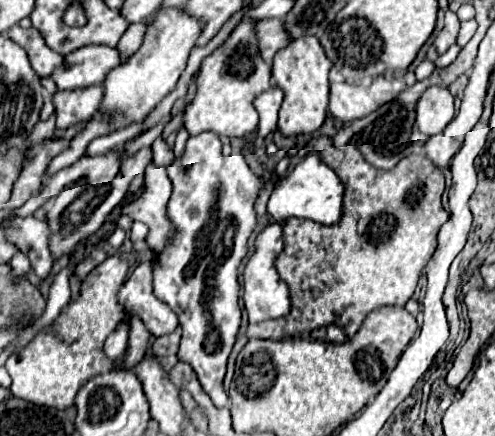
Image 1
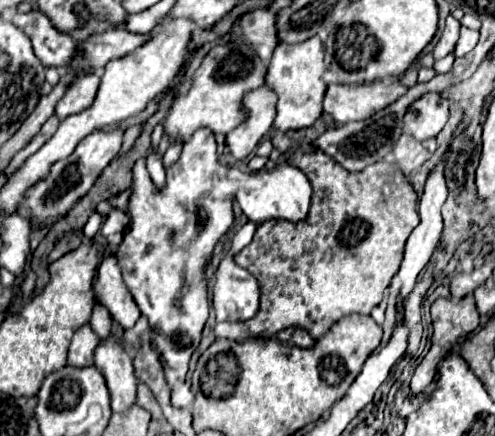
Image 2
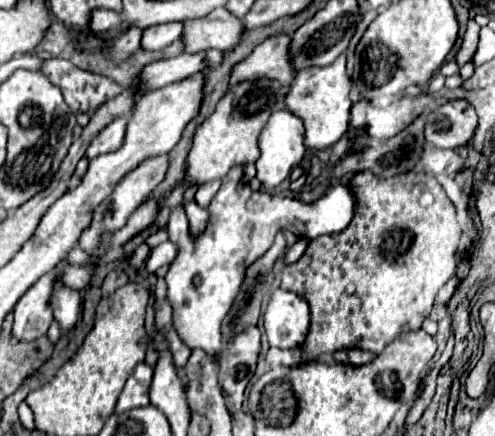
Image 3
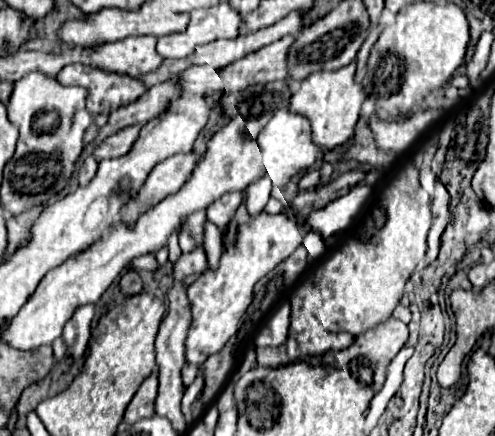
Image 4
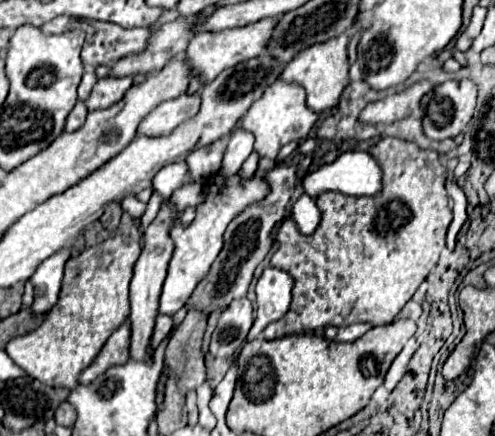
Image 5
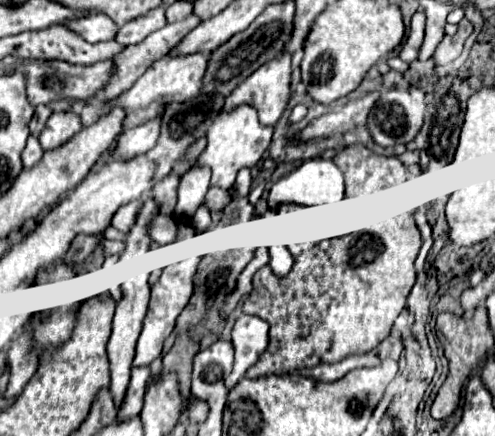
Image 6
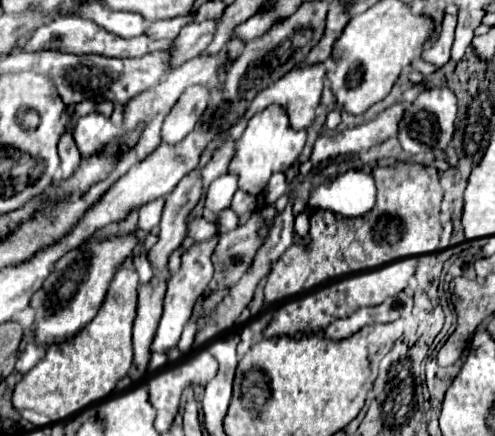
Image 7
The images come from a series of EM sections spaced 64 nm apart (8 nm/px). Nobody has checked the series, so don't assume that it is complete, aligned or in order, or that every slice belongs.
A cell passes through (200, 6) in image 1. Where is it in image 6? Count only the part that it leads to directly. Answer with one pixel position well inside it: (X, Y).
(133, 33)

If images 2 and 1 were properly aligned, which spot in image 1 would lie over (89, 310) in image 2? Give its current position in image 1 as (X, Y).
(125, 319)

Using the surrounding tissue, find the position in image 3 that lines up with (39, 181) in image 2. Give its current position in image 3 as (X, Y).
(77, 223)

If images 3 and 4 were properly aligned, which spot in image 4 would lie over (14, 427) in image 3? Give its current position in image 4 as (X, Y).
(22, 434)

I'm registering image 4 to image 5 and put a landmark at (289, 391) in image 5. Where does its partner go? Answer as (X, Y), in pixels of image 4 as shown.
(296, 422)

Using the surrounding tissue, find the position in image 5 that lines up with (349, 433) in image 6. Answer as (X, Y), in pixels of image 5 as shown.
(361, 393)

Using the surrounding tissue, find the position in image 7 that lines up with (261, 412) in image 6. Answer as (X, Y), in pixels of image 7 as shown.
(271, 375)

